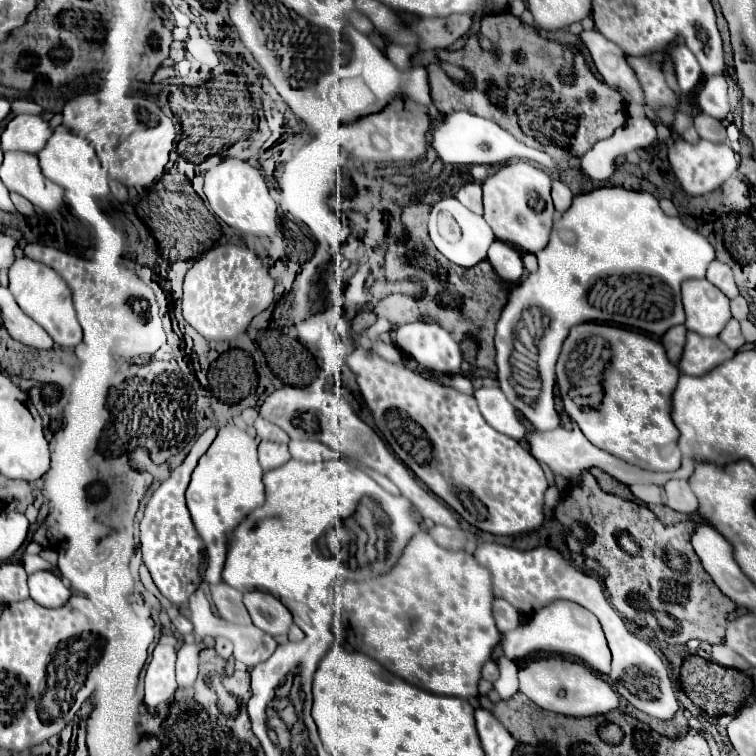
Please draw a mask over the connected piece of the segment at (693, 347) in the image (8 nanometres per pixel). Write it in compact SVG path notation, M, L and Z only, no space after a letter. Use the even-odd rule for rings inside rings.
M688 331L684 355L680 357L680 373L704 375L732 357L734 353L718 337L700 337Z

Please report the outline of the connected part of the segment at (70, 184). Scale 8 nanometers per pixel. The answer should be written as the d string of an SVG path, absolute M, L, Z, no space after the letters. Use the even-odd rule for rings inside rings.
M56 125L52 129L52 135L48 139L48 143L44 145L44 149L38 153L40 159L40 169L42 173L58 183L60 187L64 187L66 191L78 191L78 193L92 193L96 189L100 189L96 183L100 179L100 161L96 157L96 151L90 147L90 143L78 135L74 135L72 131L68 131L64 125Z

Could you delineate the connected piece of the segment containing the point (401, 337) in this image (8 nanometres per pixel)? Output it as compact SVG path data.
M414 321L400 325L396 331L396 347L426 371L438 371L446 375L460 373L460 345L436 323Z

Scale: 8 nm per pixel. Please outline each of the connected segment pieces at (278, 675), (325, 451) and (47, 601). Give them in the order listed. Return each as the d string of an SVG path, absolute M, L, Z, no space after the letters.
M304 637L300 643L294 643L294 645L288 643L288 645L282 645L280 649L282 649L282 653L274 653L270 659L258 663L258 665L254 667L254 671L250 671L252 697L250 697L248 701L248 714L251 720L252 731L254 731L254 735L258 737L258 741L260 741L260 745L262 745L262 749L264 749L266 755L272 755L272 747L274 747L272 741L268 739L268 735L266 735L266 707L268 707L268 703L274 699L274 689L284 683L284 679L286 679L288 673L298 673L300 679L302 679L302 681L300 681L300 687L302 687L302 691L306 693L304 707L310 707L310 705L312 705L312 693L310 693L312 675L314 675L314 671L316 671L318 661L322 659L322 655L326 655L326 651L328 651L330 647L326 647L326 645L320 647L318 641L310 641L308 637Z
M290 441L288 449L290 455L298 461L326 461L338 457L338 453L320 441Z
M36 571L28 575L30 597L42 607L62 607L72 595L62 579L52 571Z

